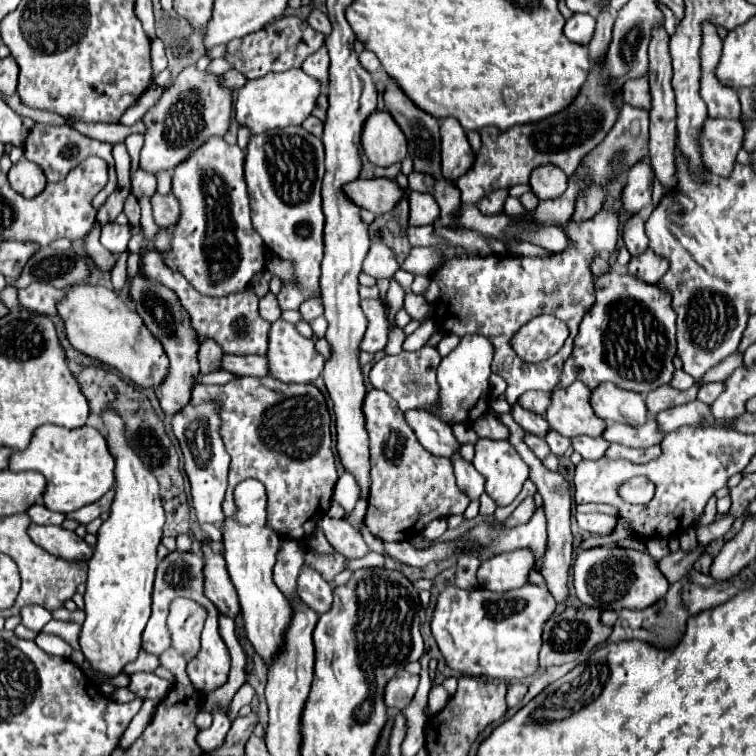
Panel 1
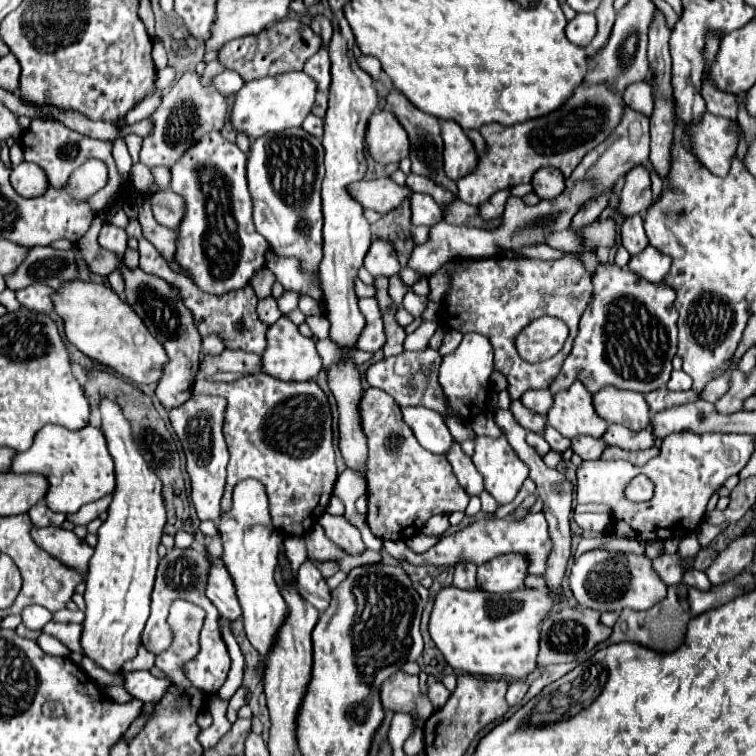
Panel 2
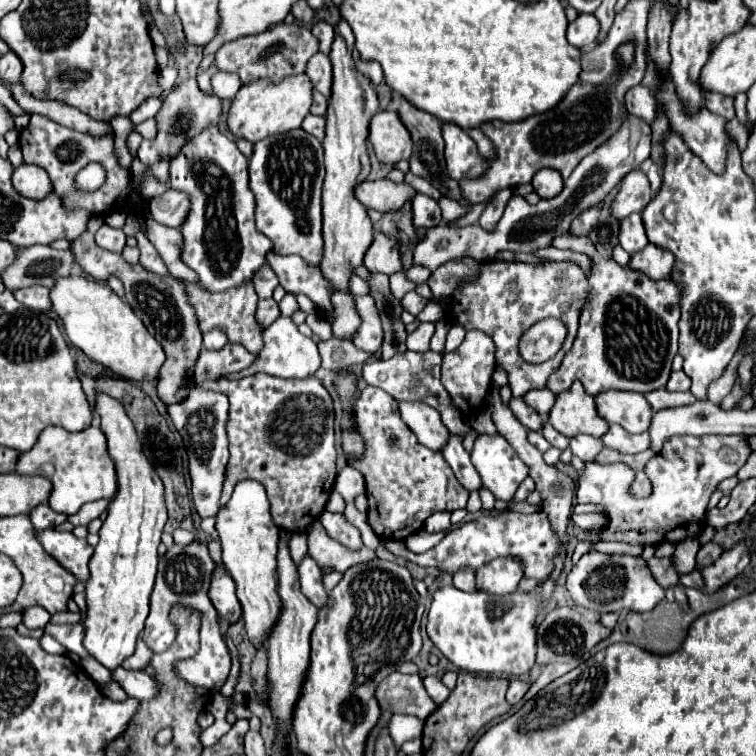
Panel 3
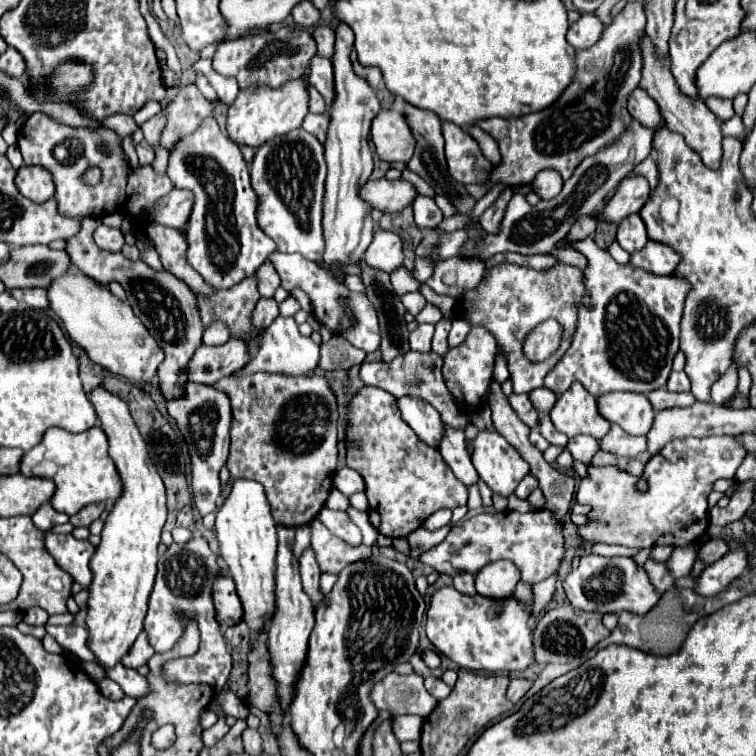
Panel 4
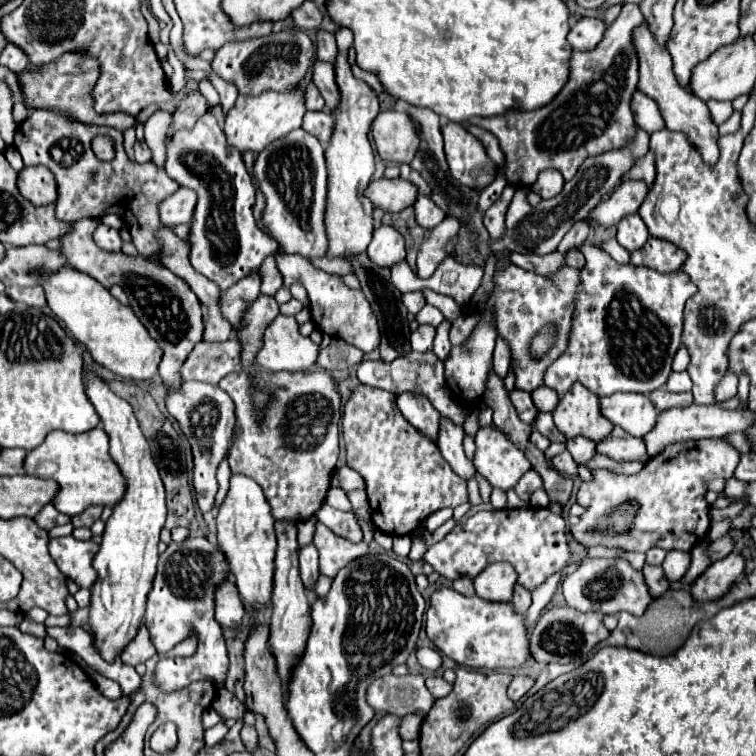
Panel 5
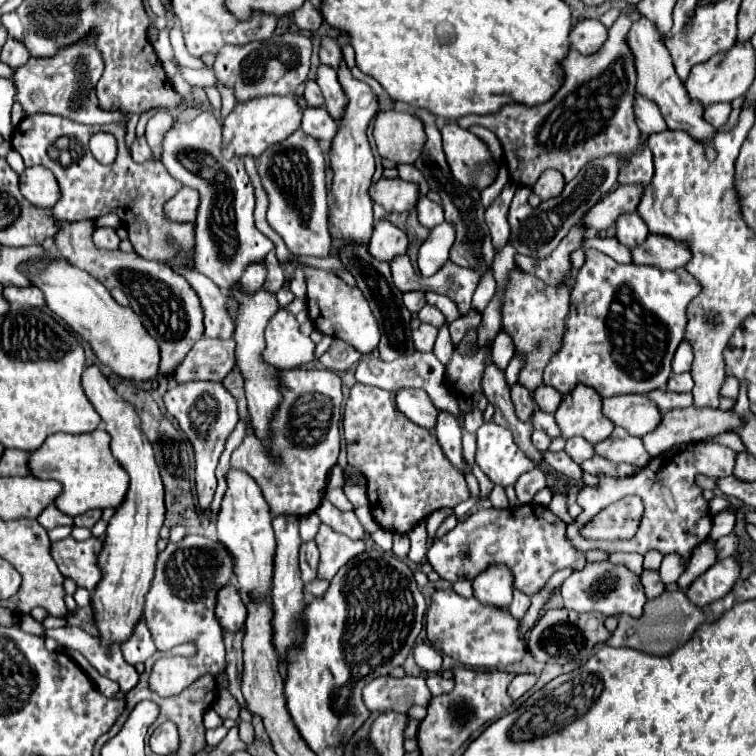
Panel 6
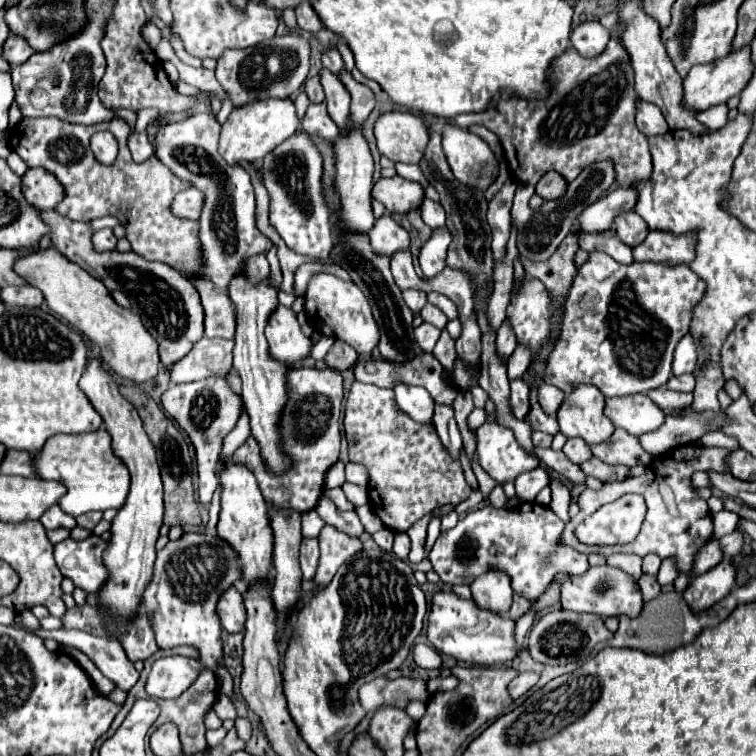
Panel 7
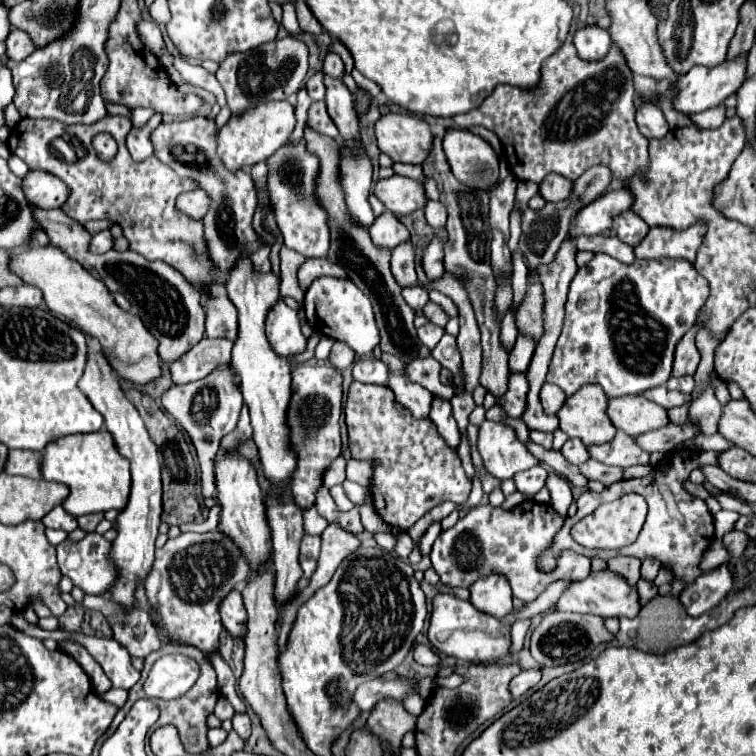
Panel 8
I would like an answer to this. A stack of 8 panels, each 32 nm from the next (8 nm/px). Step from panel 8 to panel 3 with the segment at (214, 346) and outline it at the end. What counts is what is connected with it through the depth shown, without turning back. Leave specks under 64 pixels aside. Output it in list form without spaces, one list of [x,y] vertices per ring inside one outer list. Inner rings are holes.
[[[228,344],[218,352],[202,350],[196,362],[194,380],[216,380],[220,374],[242,372],[256,362],[256,354],[250,354],[240,344]]]

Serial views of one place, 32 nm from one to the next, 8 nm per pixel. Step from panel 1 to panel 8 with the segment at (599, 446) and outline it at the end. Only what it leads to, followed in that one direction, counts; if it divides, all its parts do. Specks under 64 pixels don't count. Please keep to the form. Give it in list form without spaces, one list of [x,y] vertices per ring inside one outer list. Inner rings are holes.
[[[570,438],[570,440],[562,446],[562,454],[564,454],[564,458],[566,458],[570,464],[574,464],[574,466],[578,466],[578,464],[582,464],[582,462],[586,462],[586,460],[590,458],[588,446],[586,446],[582,440],[576,440],[576,438]]]

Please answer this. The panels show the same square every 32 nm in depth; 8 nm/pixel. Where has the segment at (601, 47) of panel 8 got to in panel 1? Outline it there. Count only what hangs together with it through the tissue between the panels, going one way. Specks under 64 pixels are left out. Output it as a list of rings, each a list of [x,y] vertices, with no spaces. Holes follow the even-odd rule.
[[[574,14],[564,24],[564,36],[576,44],[588,44],[594,34],[596,20],[590,14]]]

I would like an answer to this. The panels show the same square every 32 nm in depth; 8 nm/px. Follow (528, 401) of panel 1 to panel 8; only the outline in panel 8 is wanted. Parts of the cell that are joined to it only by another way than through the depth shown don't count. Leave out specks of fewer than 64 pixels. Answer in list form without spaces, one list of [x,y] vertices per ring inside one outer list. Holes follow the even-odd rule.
[[[544,384],[542,386],[542,390],[540,390],[540,402],[542,402],[544,412],[556,414],[562,408],[564,400],[566,400],[566,394],[560,388],[556,388],[554,384]]]

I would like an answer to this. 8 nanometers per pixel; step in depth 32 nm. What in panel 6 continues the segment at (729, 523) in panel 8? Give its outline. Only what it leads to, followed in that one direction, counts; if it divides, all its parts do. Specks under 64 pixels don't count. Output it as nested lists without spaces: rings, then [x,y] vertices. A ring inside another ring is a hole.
[[[722,512],[714,518],[714,524],[712,524],[712,532],[710,532],[710,538],[712,540],[718,540],[726,534],[730,534],[734,528],[734,516],[728,514],[728,512]]]

